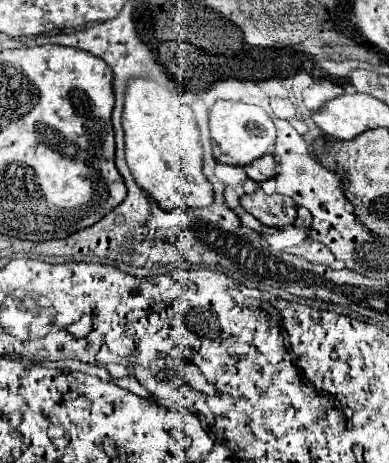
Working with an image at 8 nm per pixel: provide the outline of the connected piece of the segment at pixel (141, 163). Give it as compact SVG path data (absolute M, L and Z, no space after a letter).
M141 76L127 82L125 92L125 106L123 106L123 132L125 132L125 154L129 170L135 182L149 192L161 208L197 208L209 206L213 202L213 190L201 170L201 144L199 144L199 130L195 124L195 116L185 102L183 94L171 92L165 84L157 82L155 78Z

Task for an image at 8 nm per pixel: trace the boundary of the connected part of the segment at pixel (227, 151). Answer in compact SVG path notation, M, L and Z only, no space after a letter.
M217 100L209 112L209 128L211 138L215 142L215 158L221 164L229 166L247 166L255 158L271 152L271 144L275 142L275 126L265 110L259 106L243 104L243 102L229 102Z

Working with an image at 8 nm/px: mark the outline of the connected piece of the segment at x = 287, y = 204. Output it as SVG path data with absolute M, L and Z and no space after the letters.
M257 188L253 194L245 194L241 198L241 206L261 224L275 228L293 224L297 214L297 206L289 196L265 194L261 188Z

